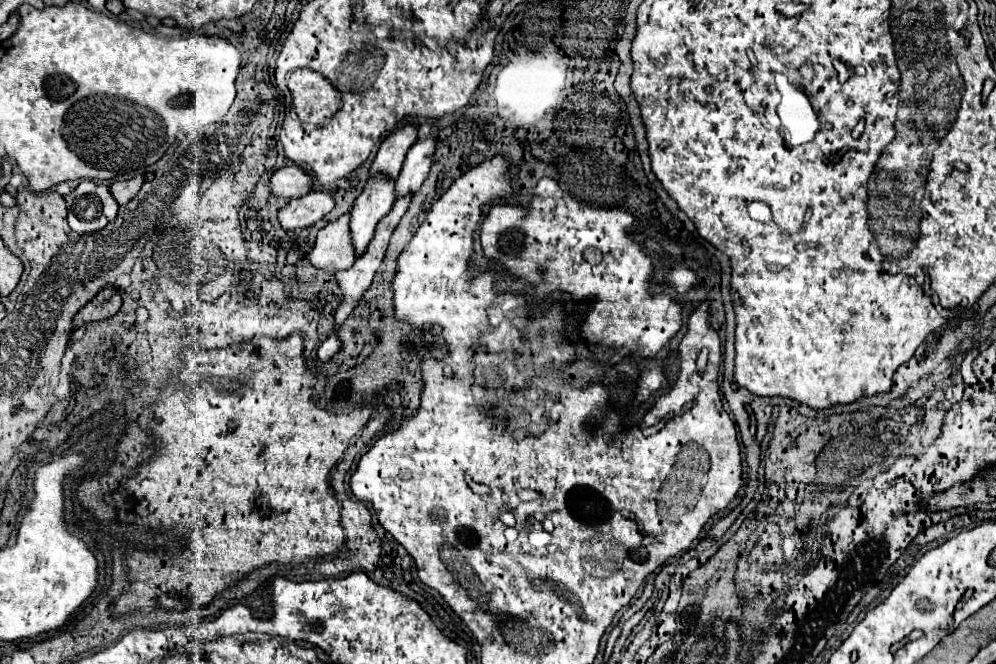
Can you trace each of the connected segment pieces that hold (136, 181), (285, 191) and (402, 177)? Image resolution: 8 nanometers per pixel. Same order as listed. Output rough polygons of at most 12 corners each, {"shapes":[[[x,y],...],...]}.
{"shapes":[[[143,177],[115,181],[109,187],[119,205],[139,193]],[[289,165],[273,173],[273,195],[293,199],[311,191],[313,177]],[[433,135],[407,153],[397,177],[397,197],[415,193],[429,175]]]}

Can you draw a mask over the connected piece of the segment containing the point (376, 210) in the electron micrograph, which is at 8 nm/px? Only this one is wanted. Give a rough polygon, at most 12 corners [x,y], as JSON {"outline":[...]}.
{"outline":[[371,177],[351,211],[357,255],[395,201],[395,179]]}

